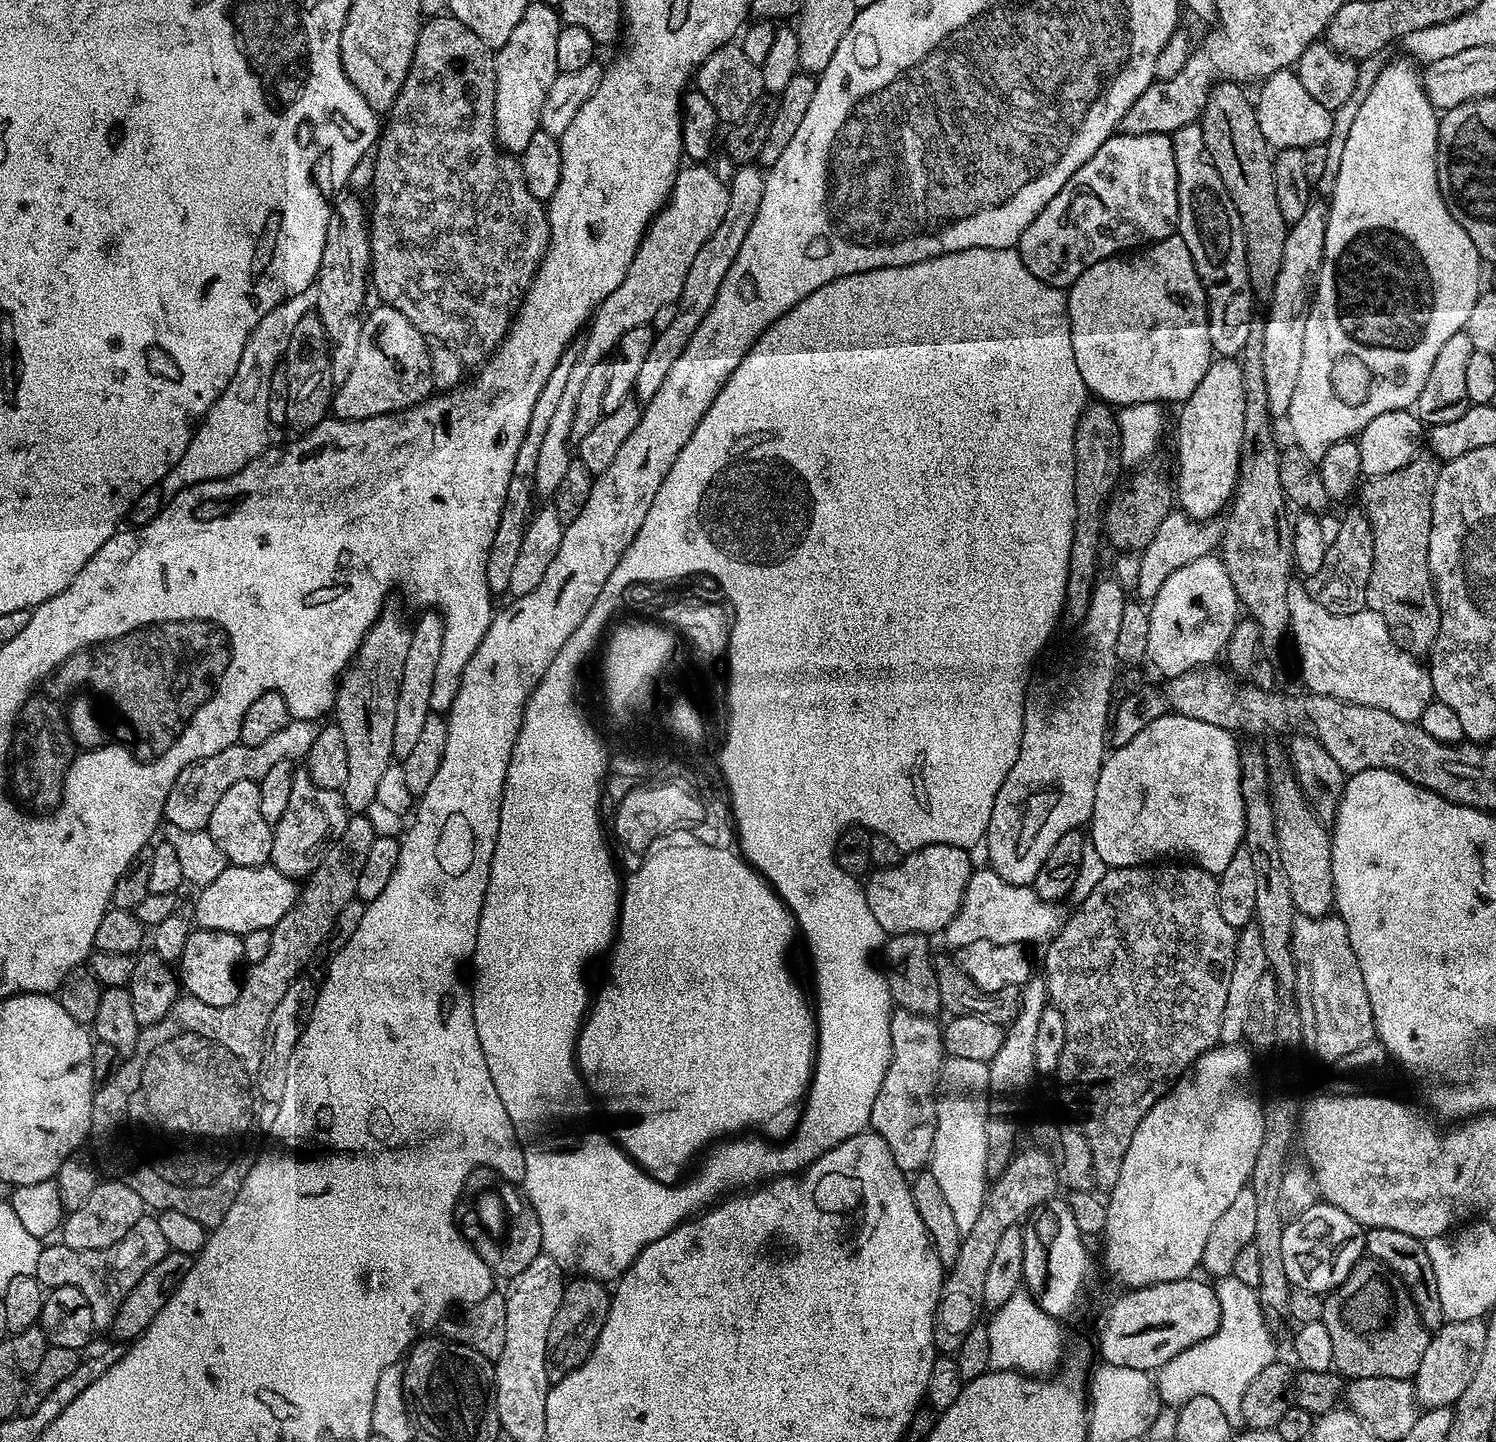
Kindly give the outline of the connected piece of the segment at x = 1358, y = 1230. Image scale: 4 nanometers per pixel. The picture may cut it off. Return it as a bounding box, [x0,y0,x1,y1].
[1282,1206,1365,1294]

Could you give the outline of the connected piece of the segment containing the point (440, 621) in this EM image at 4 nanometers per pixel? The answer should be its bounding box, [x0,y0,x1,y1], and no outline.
[392,610,444,760]

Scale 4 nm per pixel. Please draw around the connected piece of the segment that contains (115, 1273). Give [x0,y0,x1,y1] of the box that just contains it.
[37,1214,170,1330]

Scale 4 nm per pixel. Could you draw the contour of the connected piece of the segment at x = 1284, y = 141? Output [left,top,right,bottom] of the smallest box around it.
[1254,68,1332,149]

